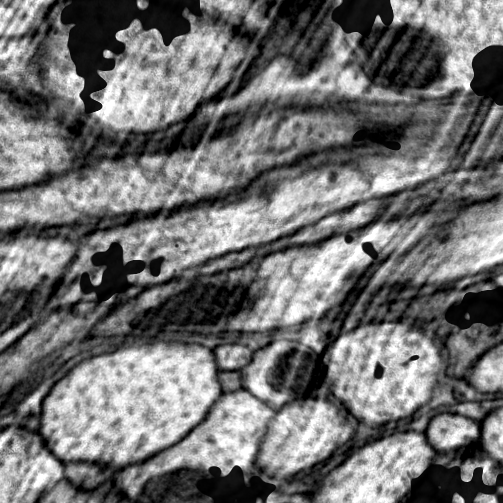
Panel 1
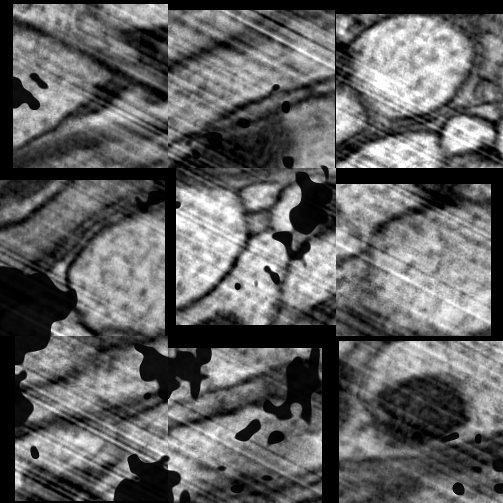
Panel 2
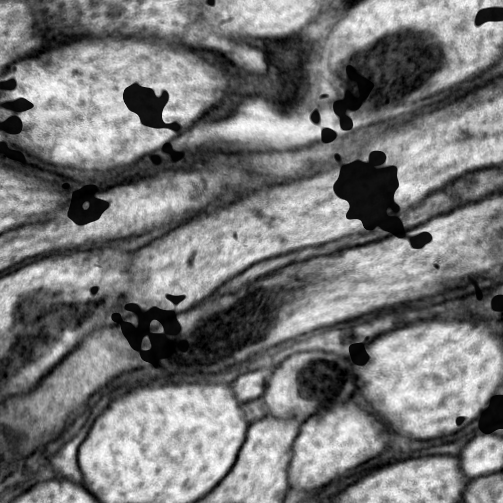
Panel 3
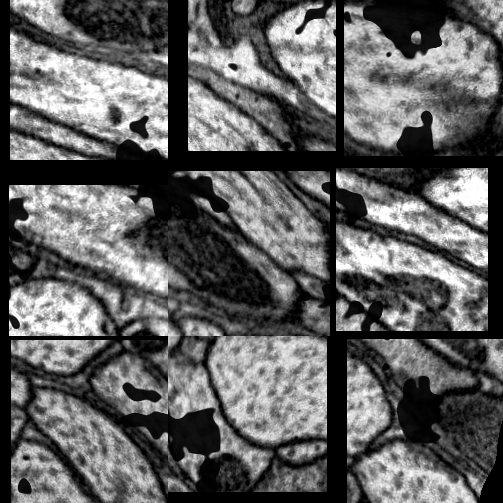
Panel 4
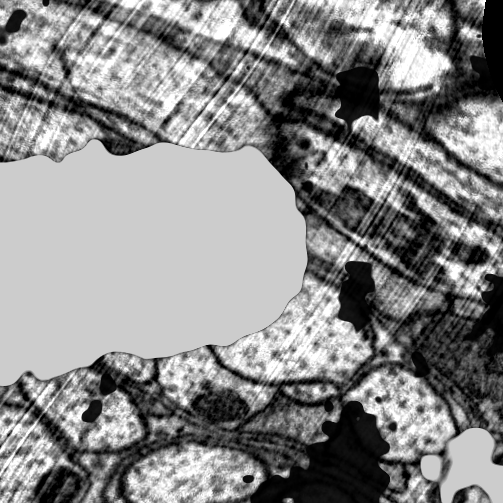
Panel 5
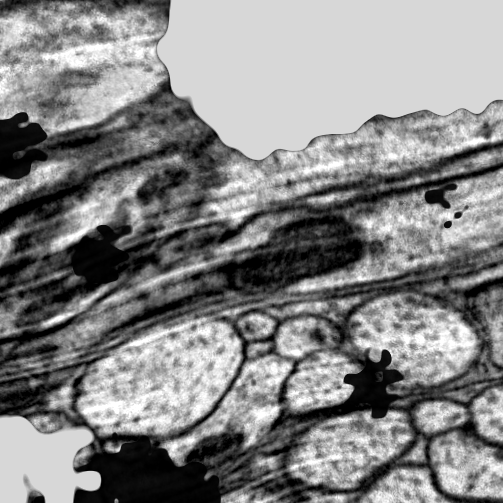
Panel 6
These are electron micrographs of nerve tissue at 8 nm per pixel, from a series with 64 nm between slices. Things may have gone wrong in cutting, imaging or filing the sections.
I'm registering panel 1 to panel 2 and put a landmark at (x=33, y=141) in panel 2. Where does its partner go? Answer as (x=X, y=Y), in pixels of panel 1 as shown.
(x=168, y=128)

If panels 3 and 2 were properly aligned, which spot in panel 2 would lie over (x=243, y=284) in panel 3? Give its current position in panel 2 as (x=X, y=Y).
(x=262, y=112)

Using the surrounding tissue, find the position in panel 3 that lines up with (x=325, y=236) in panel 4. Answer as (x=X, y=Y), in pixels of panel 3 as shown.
(x=155, y=253)

